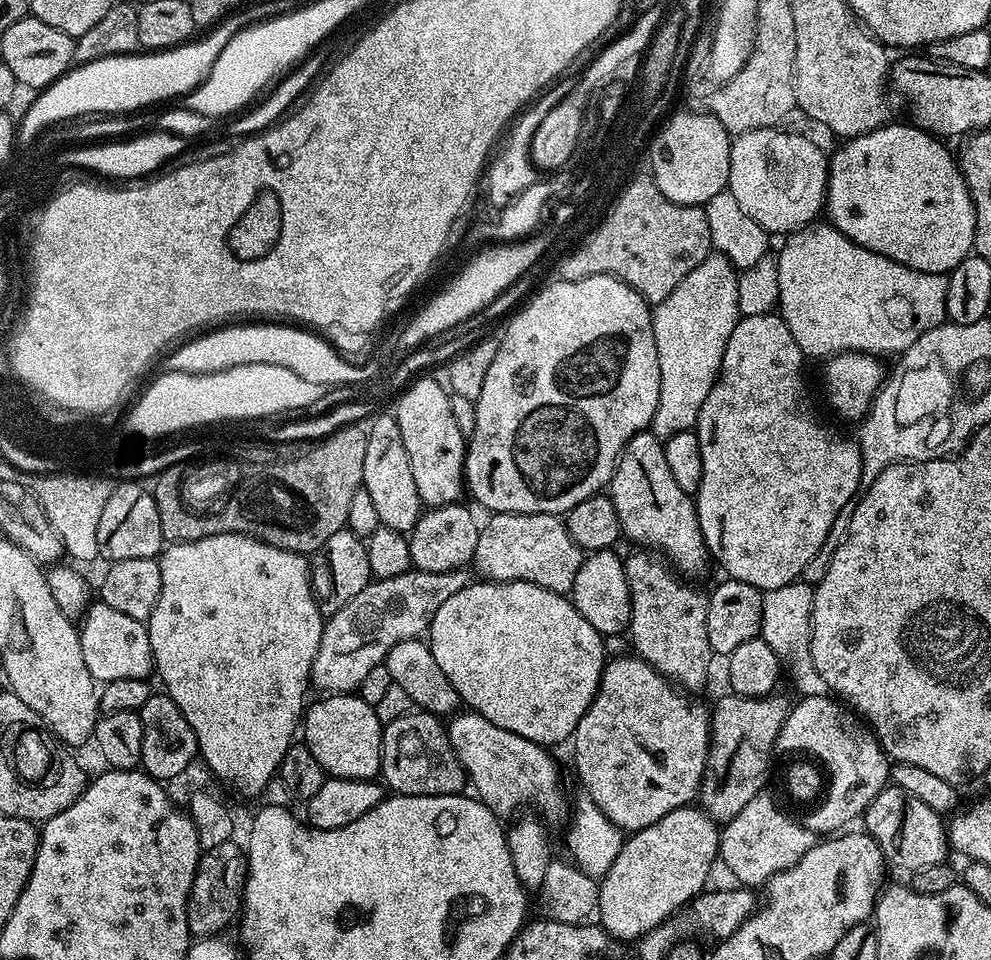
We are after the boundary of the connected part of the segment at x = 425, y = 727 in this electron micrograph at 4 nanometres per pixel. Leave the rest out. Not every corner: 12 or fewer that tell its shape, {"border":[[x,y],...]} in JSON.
{"border":[[441,717],[383,725],[383,783],[402,796],[454,796],[464,768]]}

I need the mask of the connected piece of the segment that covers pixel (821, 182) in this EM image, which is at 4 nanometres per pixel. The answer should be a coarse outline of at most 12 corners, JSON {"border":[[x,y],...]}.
{"border":[[763,127],[733,139],[727,191],[774,236],[825,207],[827,153]]}

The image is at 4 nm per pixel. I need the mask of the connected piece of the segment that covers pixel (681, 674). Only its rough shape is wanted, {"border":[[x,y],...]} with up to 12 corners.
{"border":[[652,550],[623,557],[635,655],[696,694],[708,597]]}

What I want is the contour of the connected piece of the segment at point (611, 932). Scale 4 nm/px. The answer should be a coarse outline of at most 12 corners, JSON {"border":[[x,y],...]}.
{"border":[[679,808],[623,841],[599,927],[638,942],[705,891],[721,829]]}

